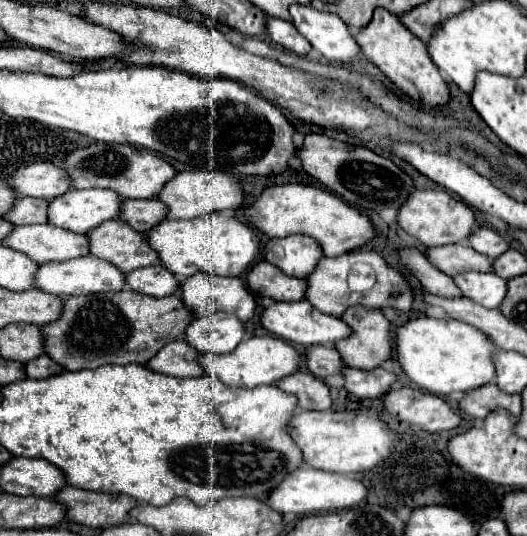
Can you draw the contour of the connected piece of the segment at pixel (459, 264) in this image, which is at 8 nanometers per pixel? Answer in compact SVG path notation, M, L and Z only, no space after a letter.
M454 243L444 247L428 247L426 249L428 261L446 275L458 275L466 271L492 271L492 259L472 251L468 243Z

